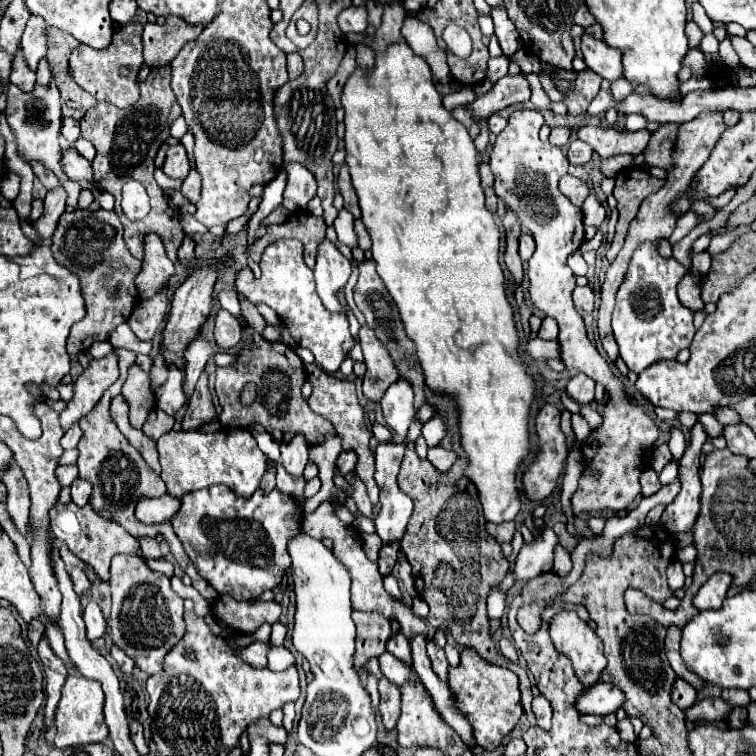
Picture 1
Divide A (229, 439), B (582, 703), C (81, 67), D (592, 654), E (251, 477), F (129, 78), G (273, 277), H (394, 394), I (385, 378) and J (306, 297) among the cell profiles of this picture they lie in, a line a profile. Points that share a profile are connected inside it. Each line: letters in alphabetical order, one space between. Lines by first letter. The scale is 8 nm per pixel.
A E
B
C F
D
G J
H
I

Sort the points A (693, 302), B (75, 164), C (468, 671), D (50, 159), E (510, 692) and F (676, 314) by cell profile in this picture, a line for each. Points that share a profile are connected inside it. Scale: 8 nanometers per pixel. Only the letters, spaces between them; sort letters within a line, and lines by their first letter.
A
B
C E
D
F

